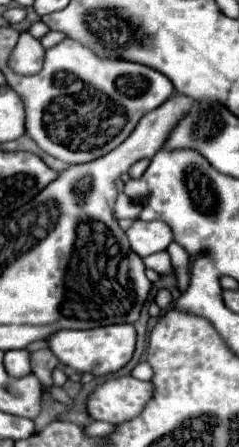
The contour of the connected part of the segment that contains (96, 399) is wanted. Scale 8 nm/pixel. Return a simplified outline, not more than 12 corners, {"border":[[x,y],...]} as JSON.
{"border":[[131,375],[97,385],[87,397],[93,421],[137,417],[153,385]]}

